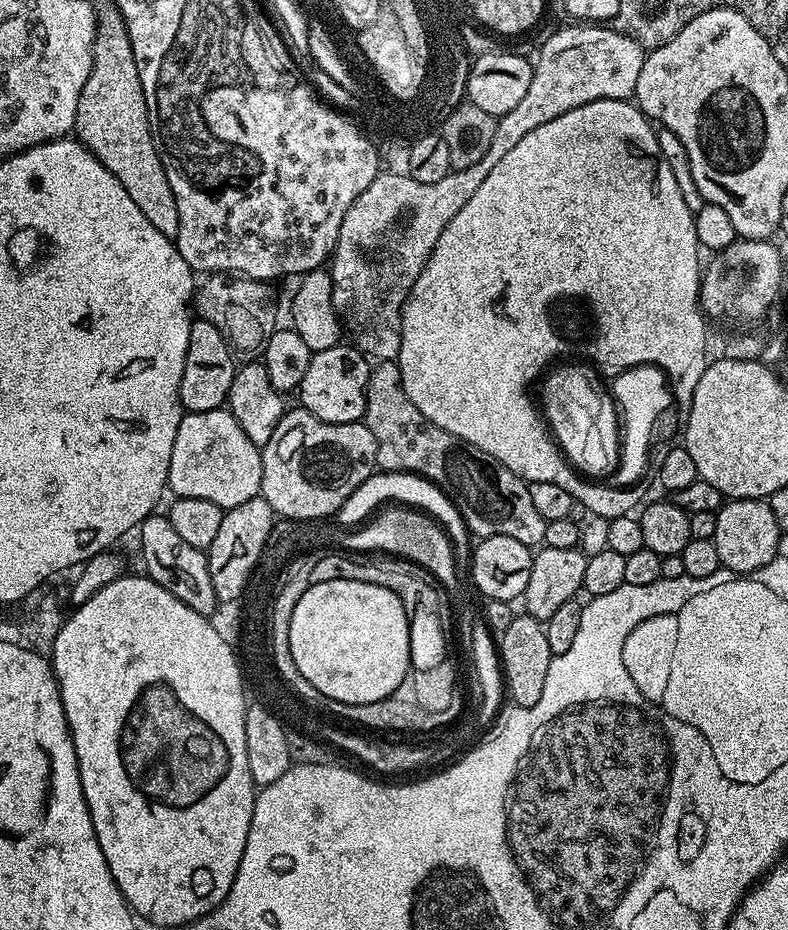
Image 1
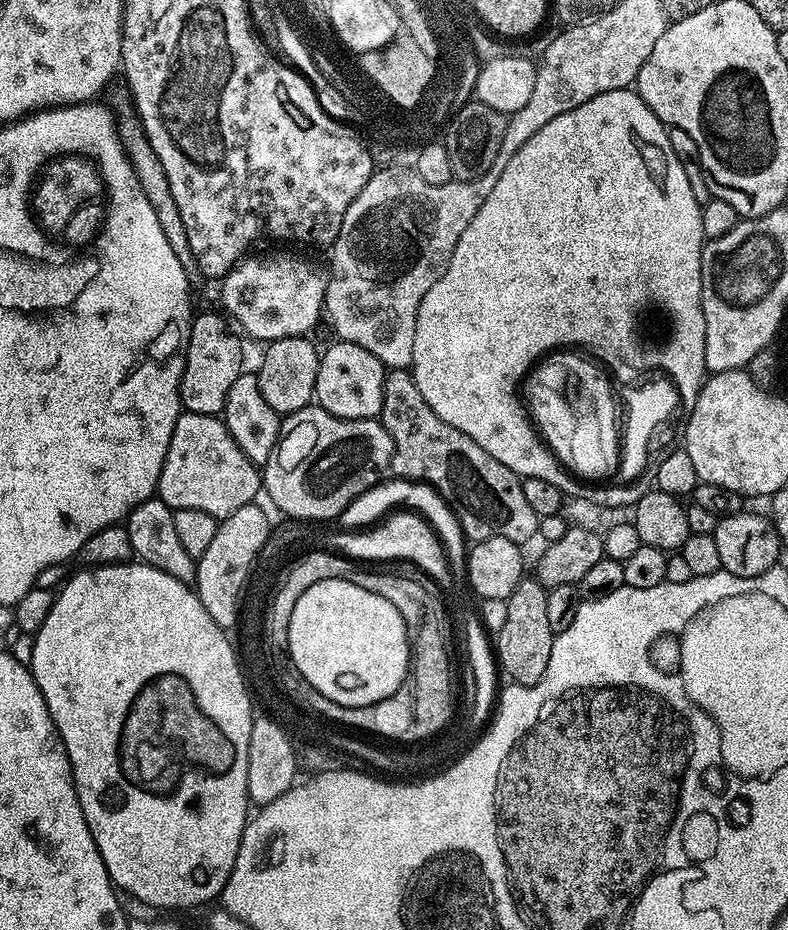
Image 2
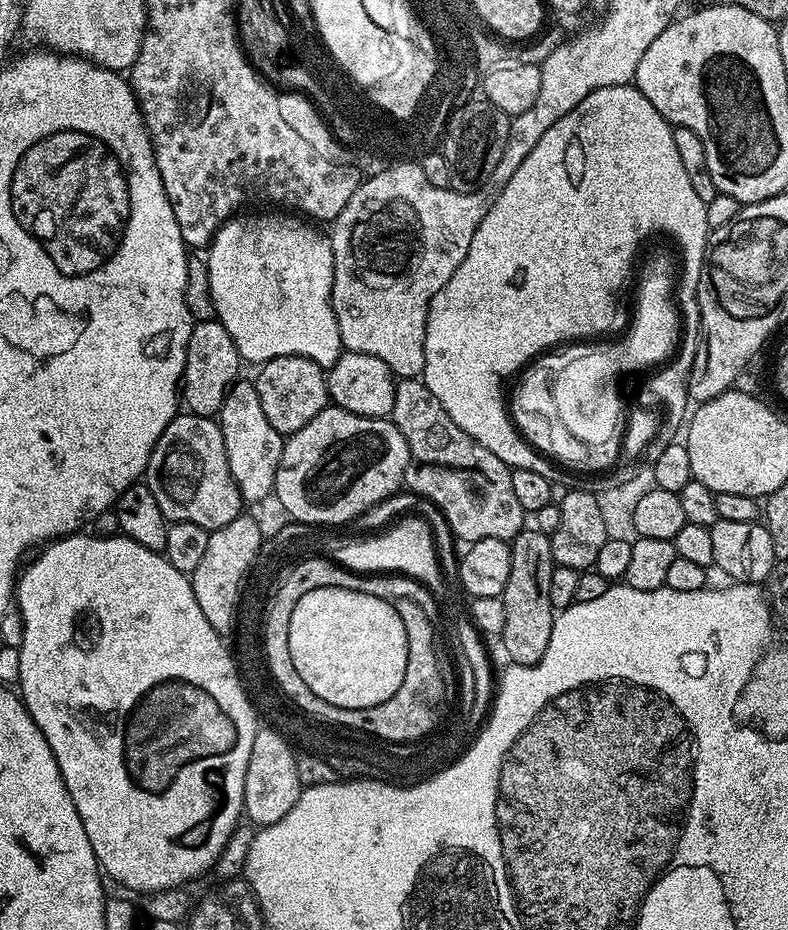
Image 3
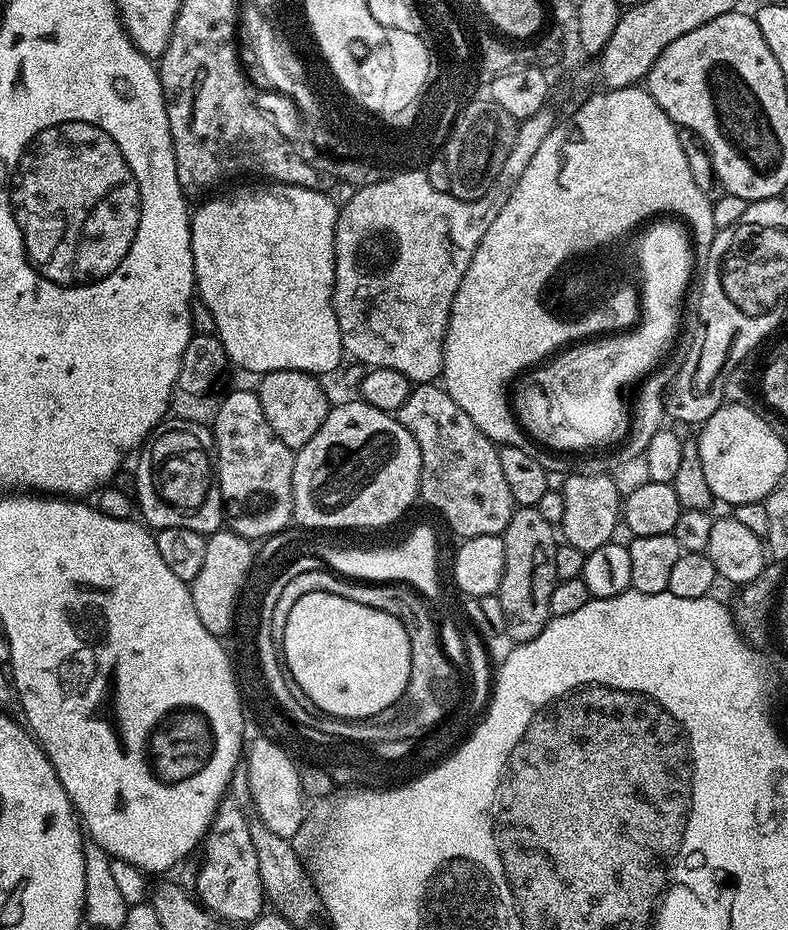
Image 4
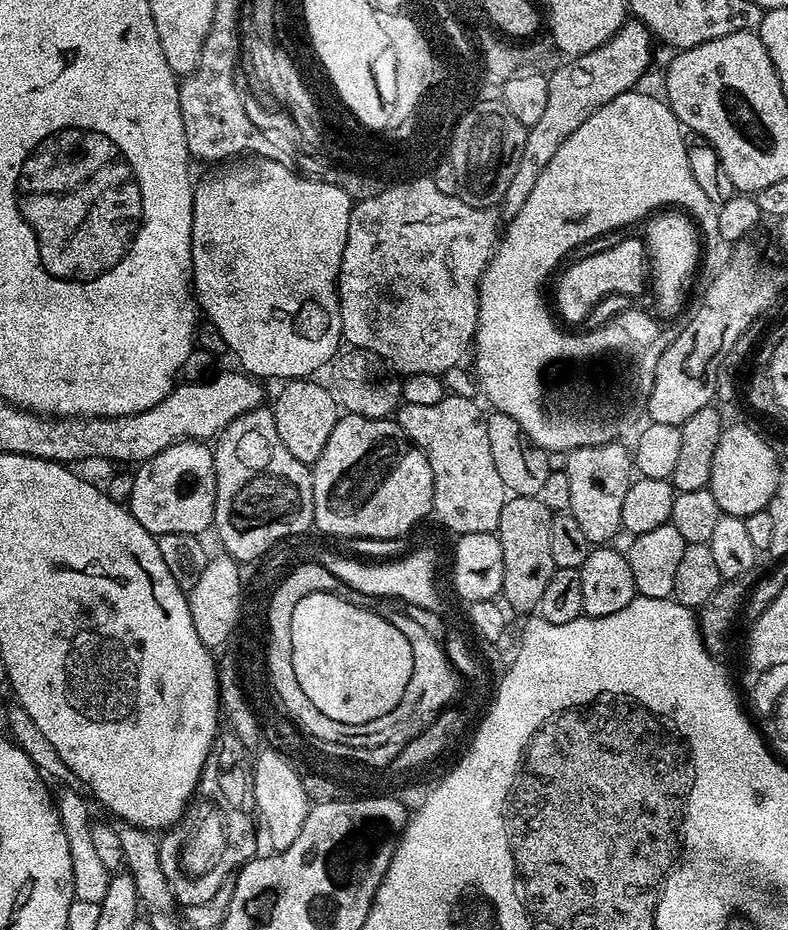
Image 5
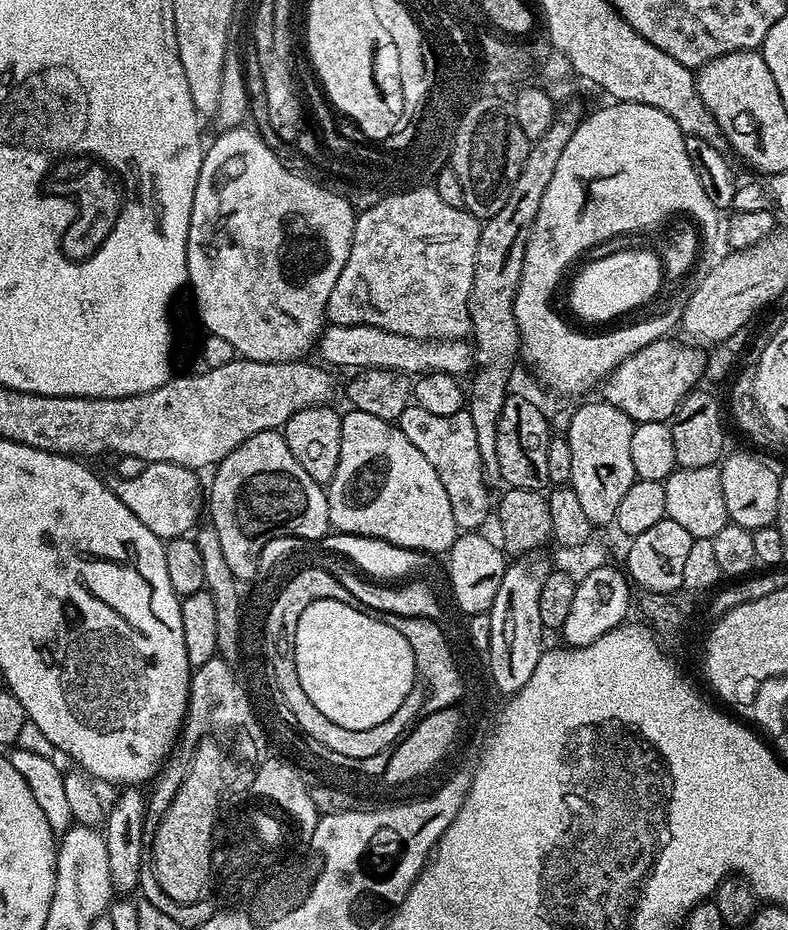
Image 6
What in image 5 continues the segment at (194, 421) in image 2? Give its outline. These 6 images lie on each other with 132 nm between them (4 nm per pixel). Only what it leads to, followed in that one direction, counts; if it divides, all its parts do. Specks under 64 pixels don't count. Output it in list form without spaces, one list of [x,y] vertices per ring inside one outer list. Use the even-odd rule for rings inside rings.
[[[179,440],[154,458],[143,461],[134,472],[130,511],[153,536],[190,534],[200,536],[213,527],[216,471],[213,449],[198,440]]]

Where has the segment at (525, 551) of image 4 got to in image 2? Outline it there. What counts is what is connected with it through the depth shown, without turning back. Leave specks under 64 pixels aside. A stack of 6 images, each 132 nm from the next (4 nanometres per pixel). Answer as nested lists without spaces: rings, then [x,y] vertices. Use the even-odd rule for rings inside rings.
[[[525,578],[518,582],[518,586],[509,594],[506,606],[506,623],[502,626],[502,630],[495,633],[494,636],[494,653],[498,661],[498,668],[501,673],[504,672],[507,678],[514,684],[534,685],[542,678],[542,674],[546,674],[546,666],[550,662],[550,650],[554,633],[550,628],[548,619],[548,611],[546,610],[546,602],[549,589],[541,584],[535,578]]]

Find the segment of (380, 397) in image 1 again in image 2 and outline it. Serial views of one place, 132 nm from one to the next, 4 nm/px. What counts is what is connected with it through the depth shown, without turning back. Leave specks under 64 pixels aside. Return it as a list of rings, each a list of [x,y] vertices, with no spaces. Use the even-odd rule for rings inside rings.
[[[393,368],[385,375],[382,410],[378,419],[392,439],[391,475],[402,480],[421,481],[435,488],[436,493],[455,514],[461,530],[469,541],[475,542],[501,536],[510,538],[510,542],[524,546],[531,536],[537,535],[540,517],[536,516],[534,510],[530,510],[530,505],[526,503],[520,485],[521,477],[515,476],[509,468],[502,466],[498,458],[490,458],[490,454],[486,454],[486,450],[482,450],[478,442],[462,434],[462,430],[454,430],[454,426],[442,422],[442,418],[438,418],[434,410],[430,410],[426,398],[422,398],[422,390],[418,390],[411,371]]]

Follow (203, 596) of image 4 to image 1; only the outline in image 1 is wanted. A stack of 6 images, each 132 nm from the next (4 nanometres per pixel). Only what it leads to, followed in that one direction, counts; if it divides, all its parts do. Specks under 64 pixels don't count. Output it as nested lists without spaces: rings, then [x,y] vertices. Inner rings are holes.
[[[261,495],[250,498],[250,502],[242,502],[242,506],[234,506],[225,511],[222,526],[218,526],[218,535],[206,550],[217,601],[236,600],[243,594],[244,587],[249,587],[252,571],[277,520],[270,502],[266,502]]]

